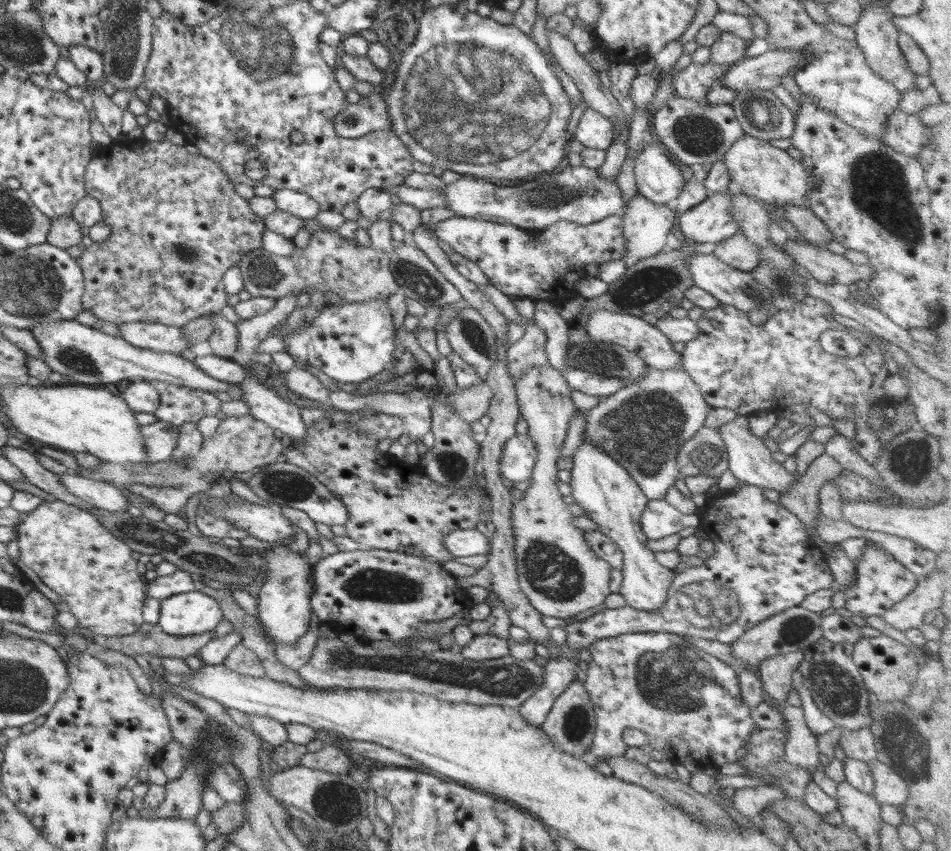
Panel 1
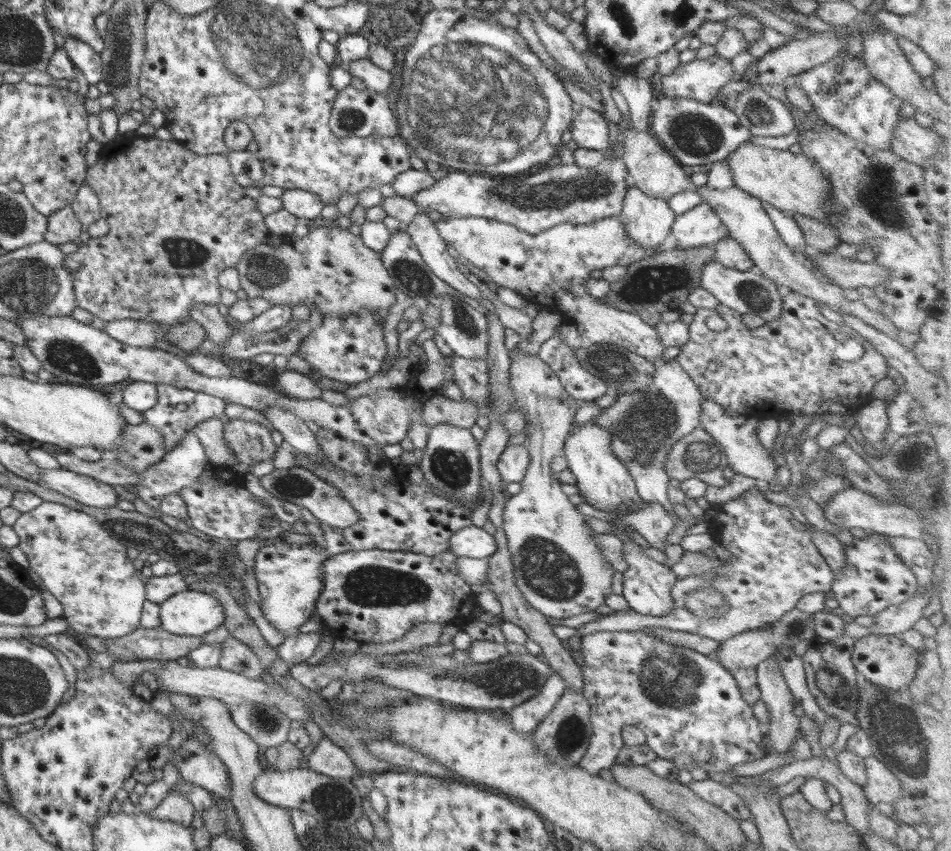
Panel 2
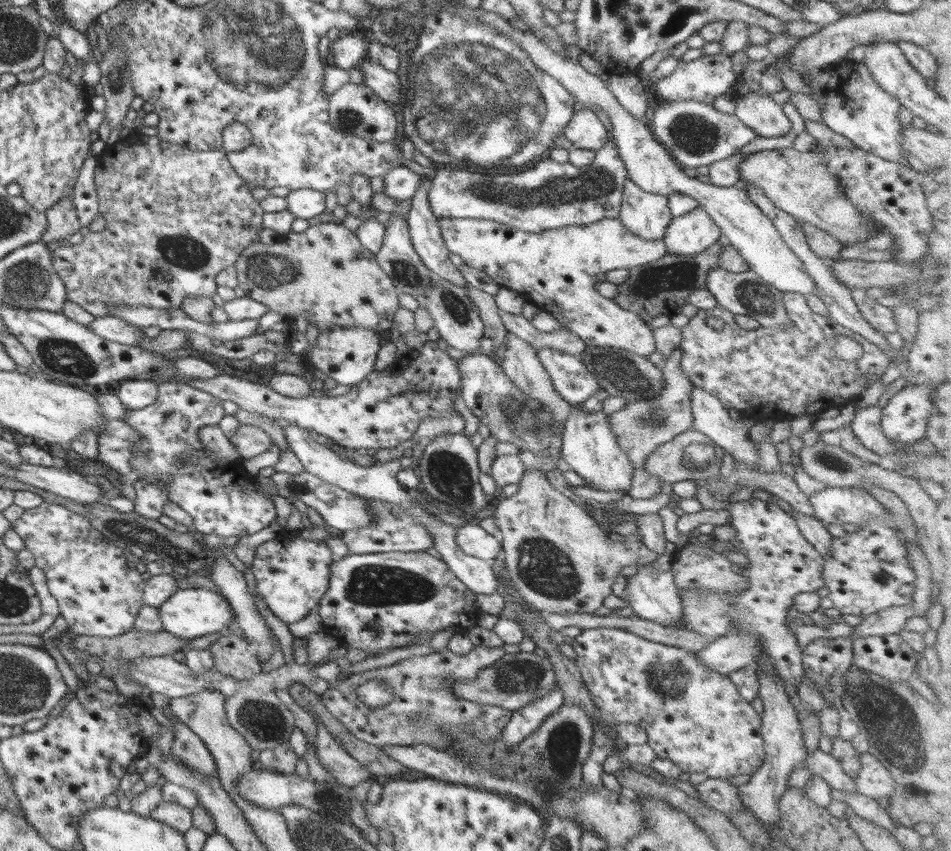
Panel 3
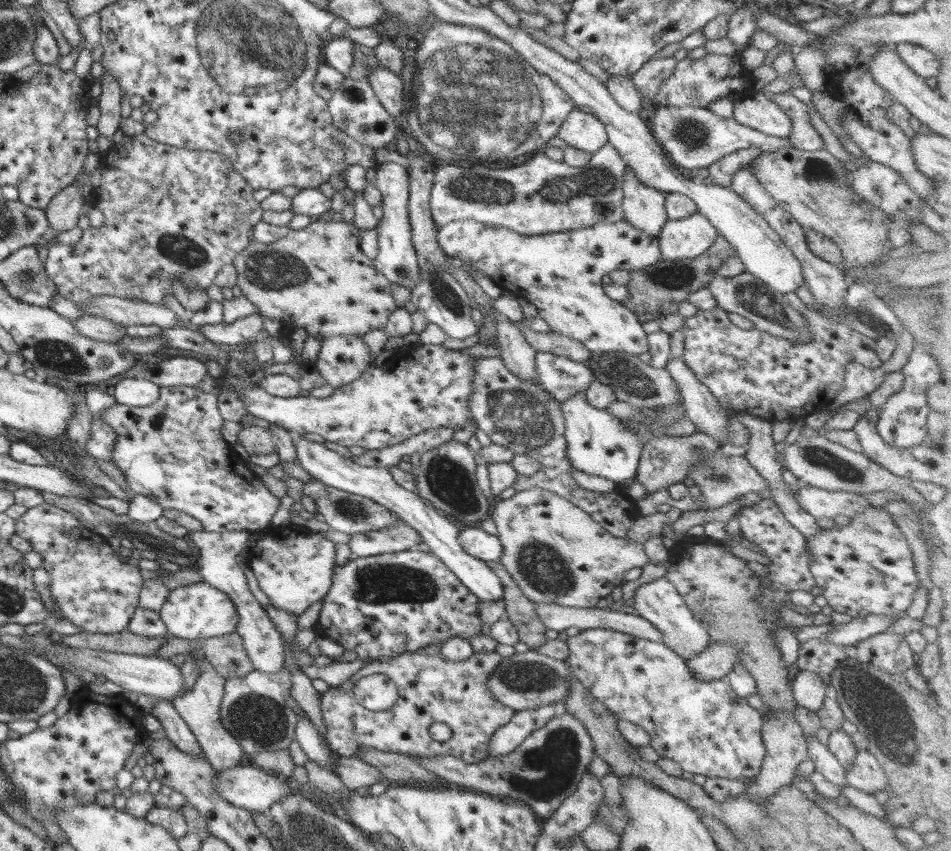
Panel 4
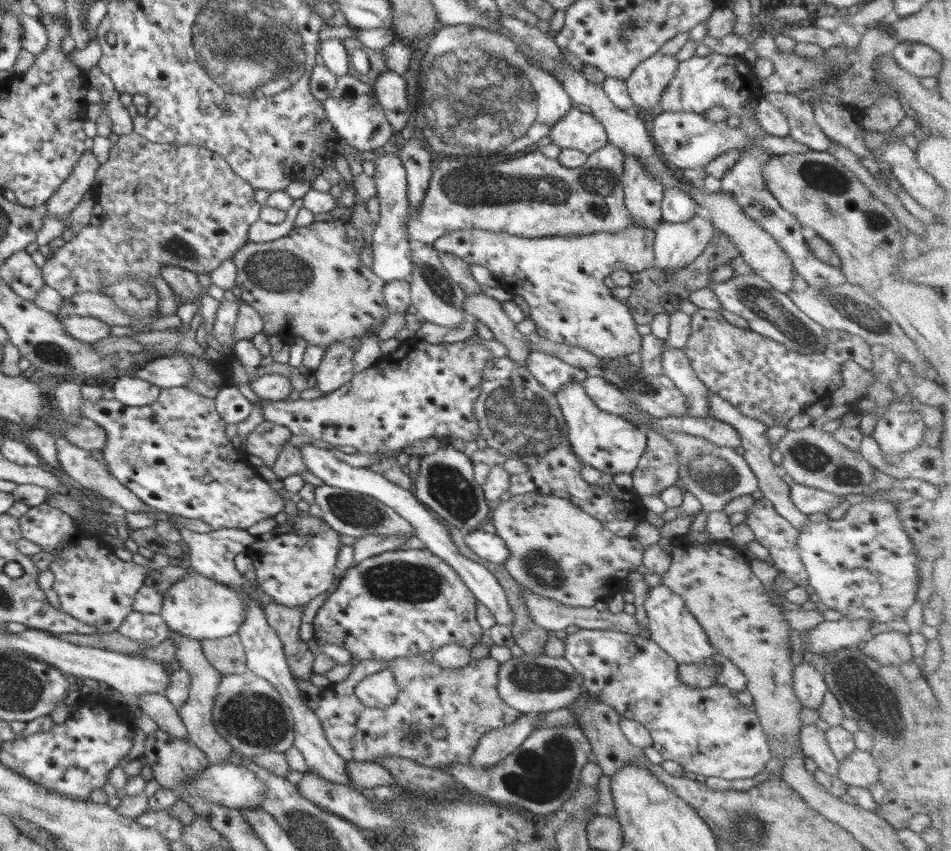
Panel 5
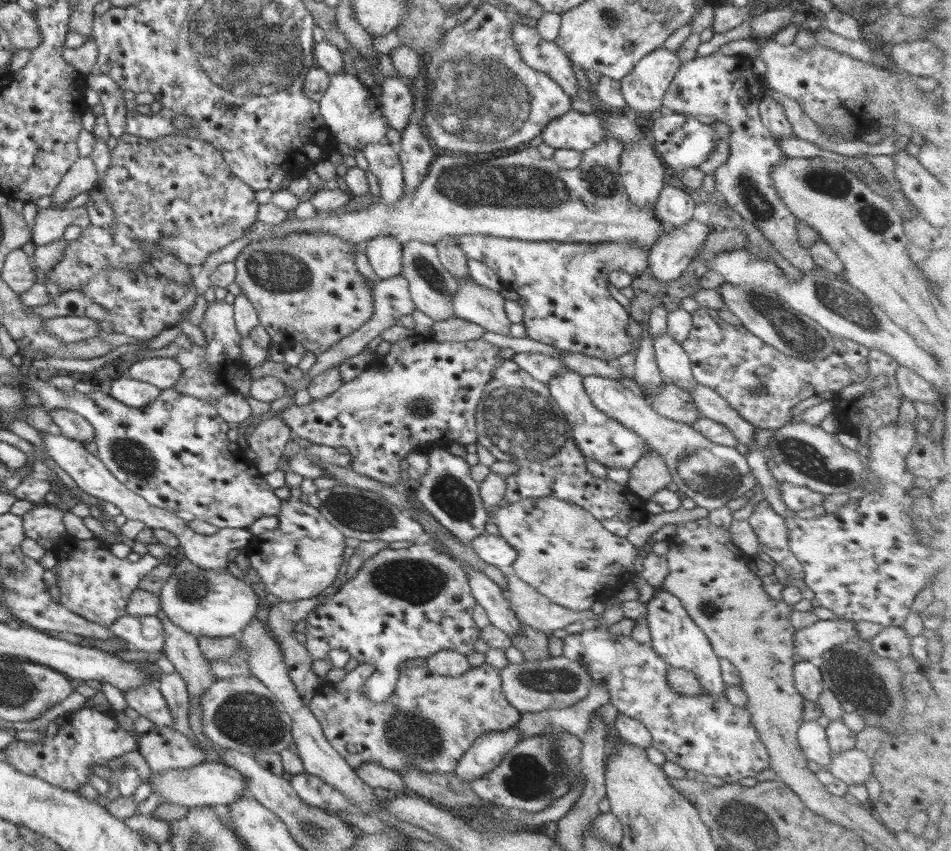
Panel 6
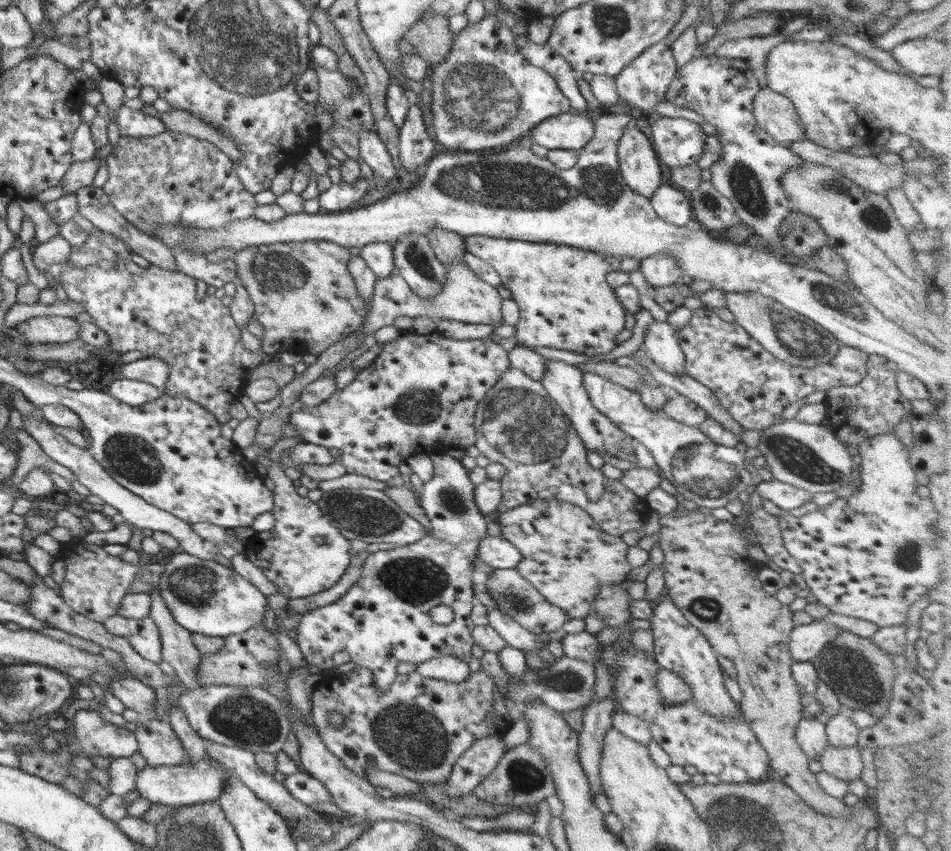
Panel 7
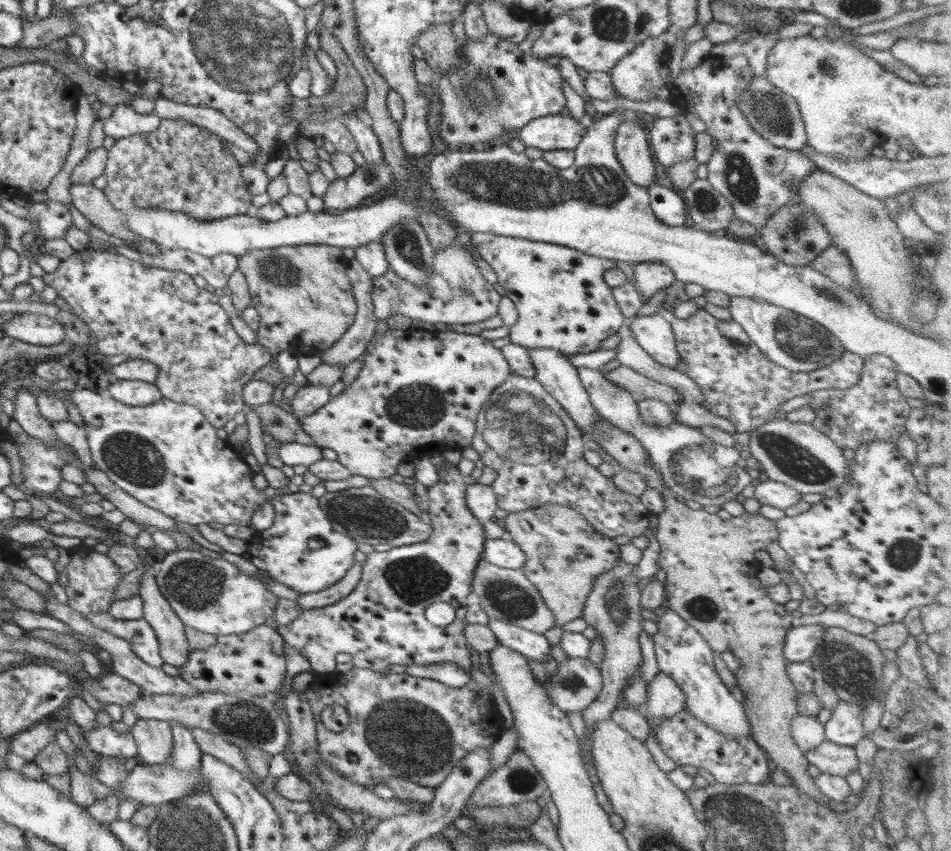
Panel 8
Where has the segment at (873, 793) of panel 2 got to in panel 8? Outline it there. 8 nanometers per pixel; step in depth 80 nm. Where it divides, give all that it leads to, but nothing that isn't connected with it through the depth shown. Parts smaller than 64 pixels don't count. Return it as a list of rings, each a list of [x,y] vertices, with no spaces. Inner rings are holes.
[[[828,739],[804,754],[809,764],[819,768],[821,773],[840,777],[846,777],[857,770],[859,763],[853,747],[842,746]]]

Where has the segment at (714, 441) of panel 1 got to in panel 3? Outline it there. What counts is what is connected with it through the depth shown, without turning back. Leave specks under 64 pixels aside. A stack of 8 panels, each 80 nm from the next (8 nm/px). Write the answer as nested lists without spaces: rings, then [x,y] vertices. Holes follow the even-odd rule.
[[[690,428],[682,434],[677,434],[670,442],[660,444],[658,449],[648,456],[648,459],[644,462],[644,468],[650,476],[658,478],[660,484],[674,484],[681,481],[704,481],[706,477],[716,477],[720,474],[721,464],[720,452],[712,443],[712,440],[708,438],[708,435]]]

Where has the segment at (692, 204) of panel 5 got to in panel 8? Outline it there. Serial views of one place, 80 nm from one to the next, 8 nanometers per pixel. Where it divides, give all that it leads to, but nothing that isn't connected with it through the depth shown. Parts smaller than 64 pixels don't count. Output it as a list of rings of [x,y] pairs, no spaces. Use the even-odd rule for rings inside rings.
[[[655,183],[650,185],[647,191],[649,192],[650,206],[658,220],[668,224],[668,226],[689,224],[682,194]]]

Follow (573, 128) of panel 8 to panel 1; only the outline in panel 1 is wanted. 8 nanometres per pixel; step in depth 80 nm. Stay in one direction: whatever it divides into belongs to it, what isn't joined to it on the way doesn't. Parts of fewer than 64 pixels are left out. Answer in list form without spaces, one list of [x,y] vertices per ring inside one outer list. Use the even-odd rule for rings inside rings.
[[[586,107],[572,138],[586,148],[606,150],[615,140],[613,124],[596,110]]]

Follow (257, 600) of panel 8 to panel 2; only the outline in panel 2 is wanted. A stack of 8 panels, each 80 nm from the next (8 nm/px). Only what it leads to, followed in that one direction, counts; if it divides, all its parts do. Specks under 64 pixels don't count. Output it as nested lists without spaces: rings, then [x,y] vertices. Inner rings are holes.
[[[196,590],[174,594],[159,605],[161,627],[181,637],[202,637],[222,625],[225,619],[218,600]]]

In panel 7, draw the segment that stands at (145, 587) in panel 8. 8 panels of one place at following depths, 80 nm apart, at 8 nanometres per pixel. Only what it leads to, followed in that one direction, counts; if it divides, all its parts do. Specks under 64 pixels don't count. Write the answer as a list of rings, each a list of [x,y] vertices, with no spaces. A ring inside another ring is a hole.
[[[159,589],[148,593],[152,601],[150,614],[159,628],[162,658],[176,672],[185,690],[197,689],[201,652],[194,646],[191,632],[180,626],[165,605]]]

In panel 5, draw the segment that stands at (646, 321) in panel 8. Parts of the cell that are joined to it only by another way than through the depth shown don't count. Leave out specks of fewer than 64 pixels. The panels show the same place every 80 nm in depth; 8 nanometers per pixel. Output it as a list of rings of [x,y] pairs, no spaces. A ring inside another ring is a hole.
[[[663,341],[663,369],[686,397],[687,414],[694,418],[711,418],[709,415],[707,386],[696,376],[683,349],[672,348]]]

